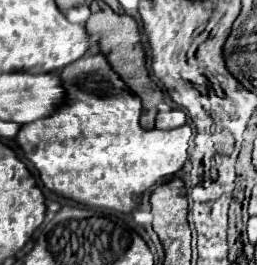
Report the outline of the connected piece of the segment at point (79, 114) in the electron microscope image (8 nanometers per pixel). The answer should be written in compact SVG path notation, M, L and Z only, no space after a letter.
M92 55L92 57L82 57L82 61L74 61L74 65L68 65L66 69L60 71L60 79L62 79L62 87L64 87L64 93L66 93L64 103L52 115L48 115L44 119L38 119L34 123L22 125L20 131L18 131L18 137L16 137L18 145L22 147L26 159L34 163L34 167L40 173L40 179L44 181L44 187L48 187L50 191L54 191L54 193L58 193L58 195L62 195L66 199L72 199L84 206L114 209L114 211L120 211L120 213L132 213L140 205L140 197L142 197L142 193L146 189L150 189L152 185L156 185L156 181L160 181L162 177L174 175L174 173L178 173L182 169L182 165L184 165L184 161L188 157L188 141L190 141L190 135L192 135L190 125L182 125L182 127L170 129L170 131L158 131L158 129L146 131L146 129L142 129L140 127L140 97L134 95L126 87L126 83L112 71L112 67L108 65L108 61L106 61L104 55Z

